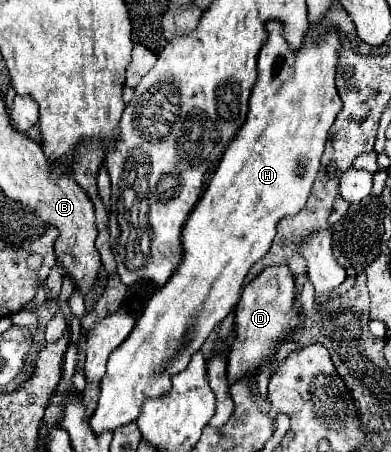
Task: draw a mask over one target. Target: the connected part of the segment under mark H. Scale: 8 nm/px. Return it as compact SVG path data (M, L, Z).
M268 22L266 30L268 42L258 56L258 78L252 88L248 118L226 148L206 192L202 194L184 224L184 258L180 266L176 268L168 284L154 292L132 334L118 350L110 354L110 360L106 362L106 374L100 380L98 408L90 418L90 428L94 434L114 432L120 426L134 422L140 416L146 398L158 398L164 396L164 392L170 392L170 378L188 366L192 354L200 350L214 326L220 324L240 300L244 276L248 274L250 266L270 250L278 220L298 214L304 208L306 198L312 190L328 130L334 124L336 114L342 110L342 100L334 84L334 70L340 56L340 40L332 30L316 44L304 42L298 52L292 52L282 36L280 22Z

